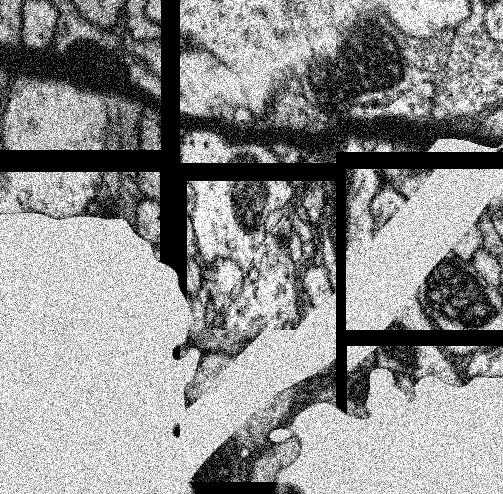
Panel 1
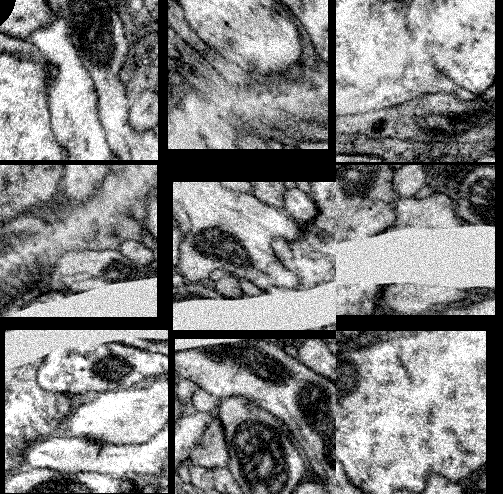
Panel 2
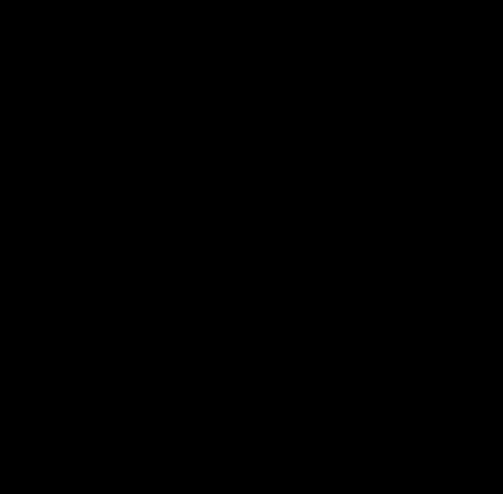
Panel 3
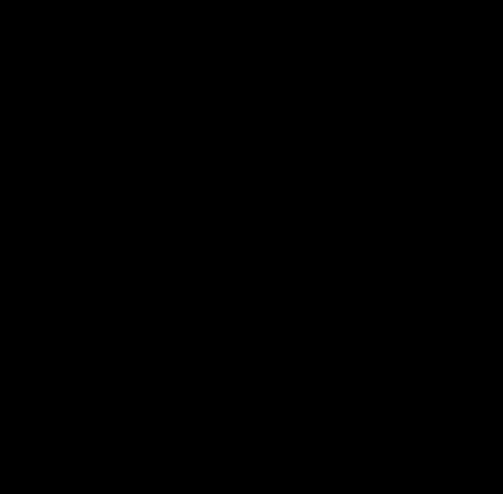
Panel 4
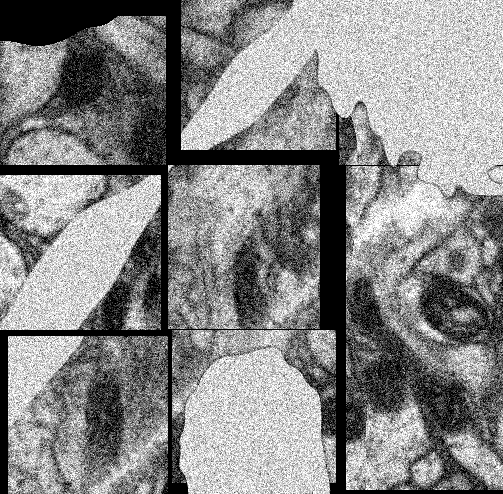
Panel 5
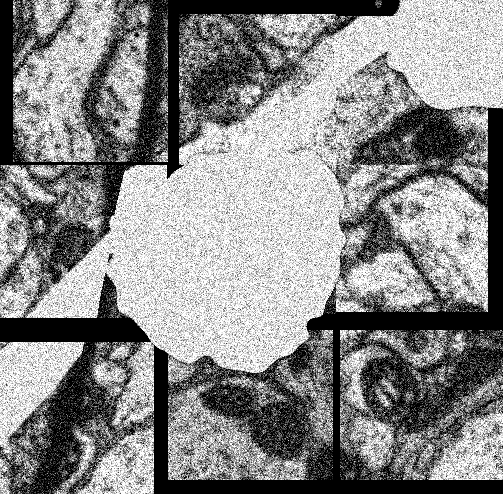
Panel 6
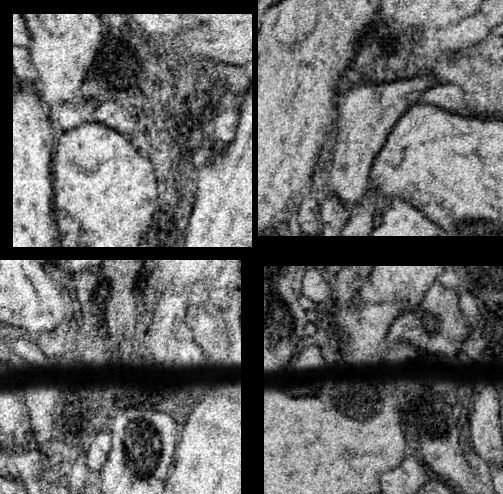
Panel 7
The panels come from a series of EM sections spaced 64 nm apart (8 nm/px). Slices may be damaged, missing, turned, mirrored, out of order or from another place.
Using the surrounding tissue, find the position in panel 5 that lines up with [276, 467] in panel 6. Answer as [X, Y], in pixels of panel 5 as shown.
[397, 424]

